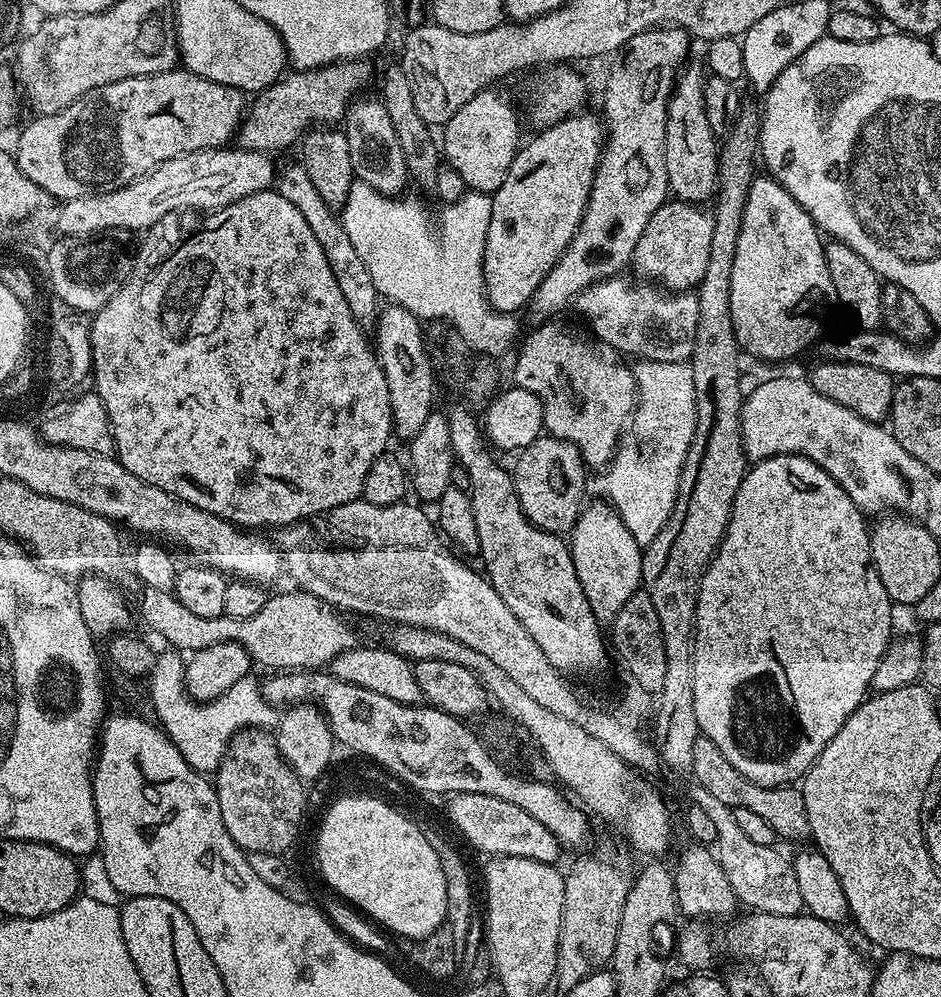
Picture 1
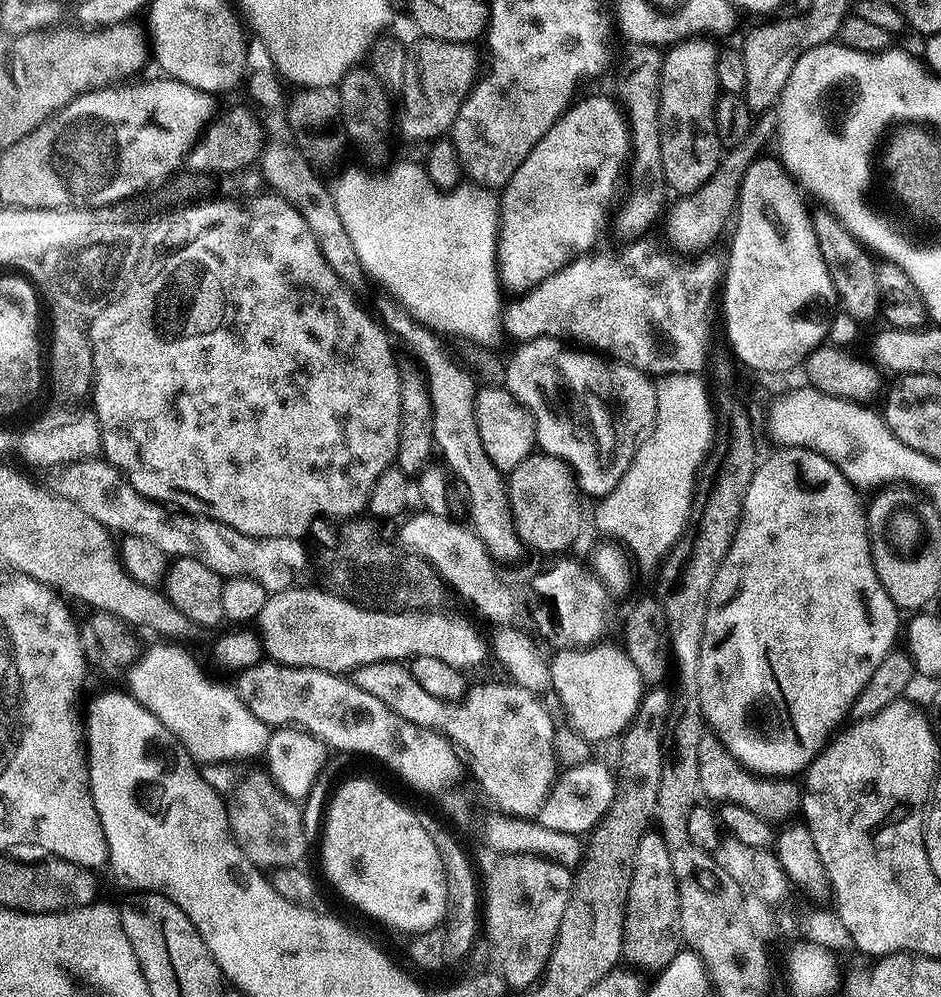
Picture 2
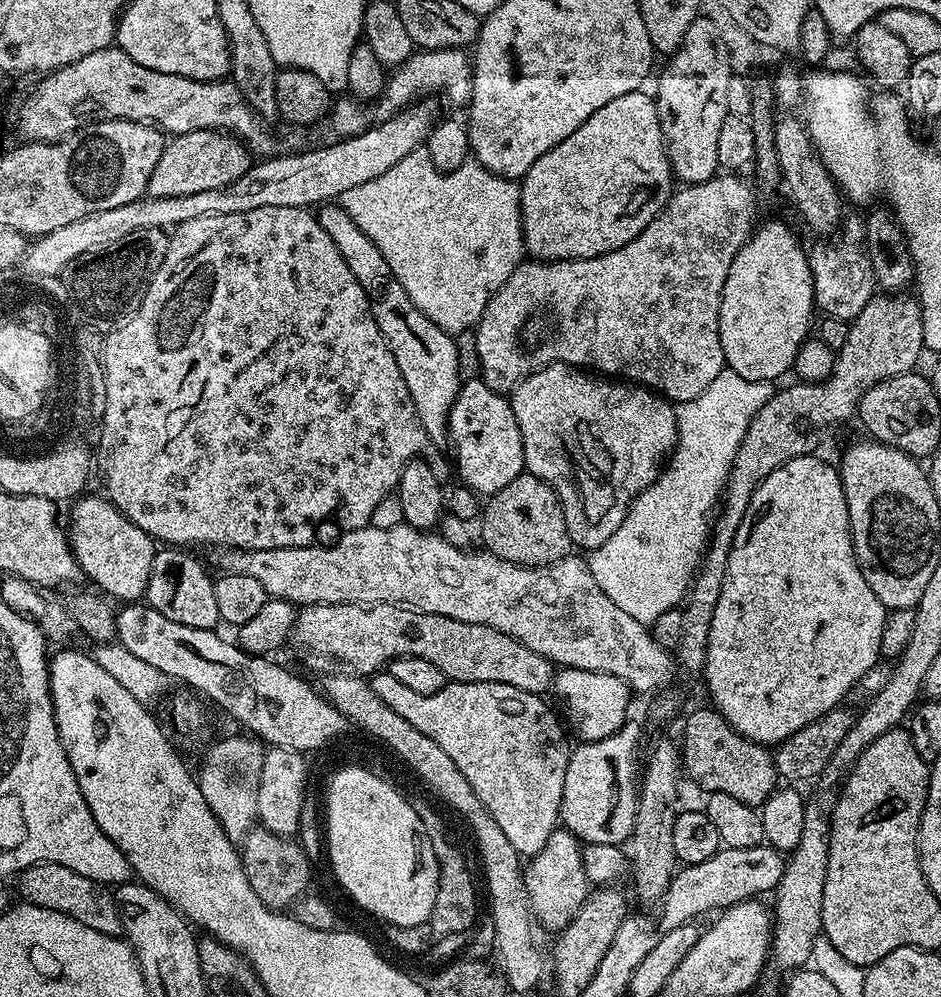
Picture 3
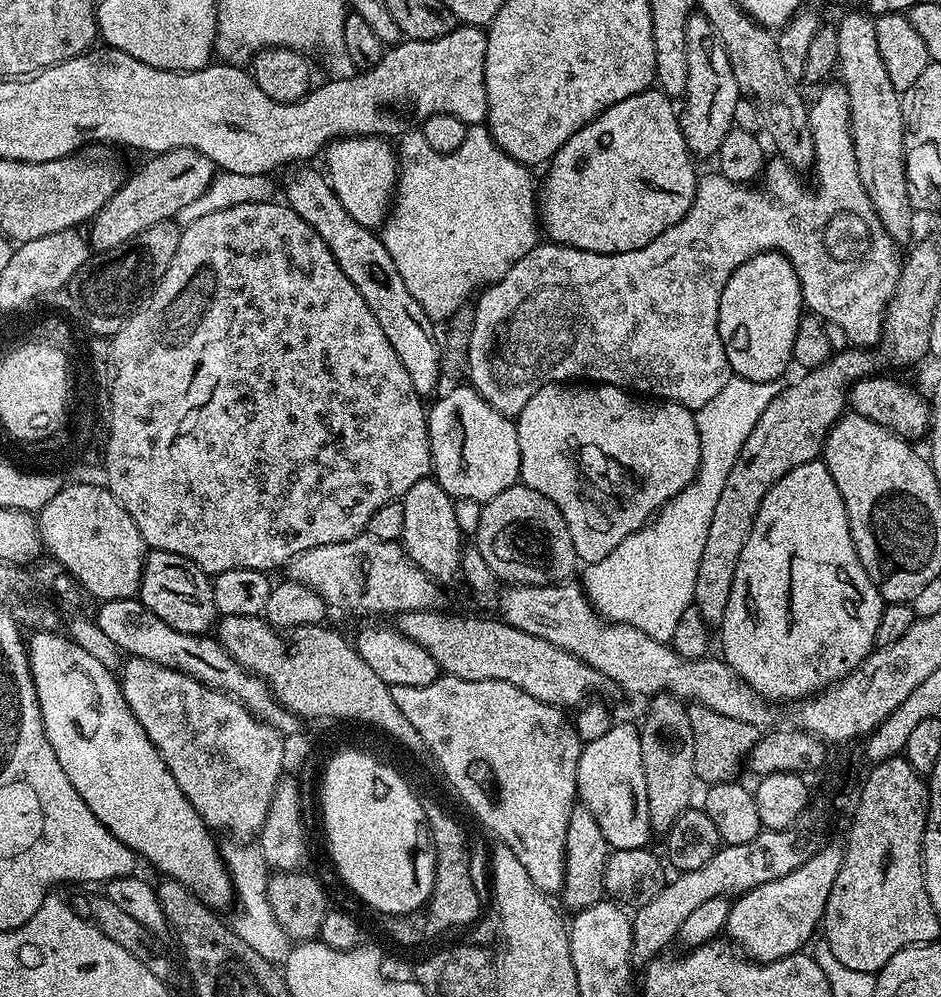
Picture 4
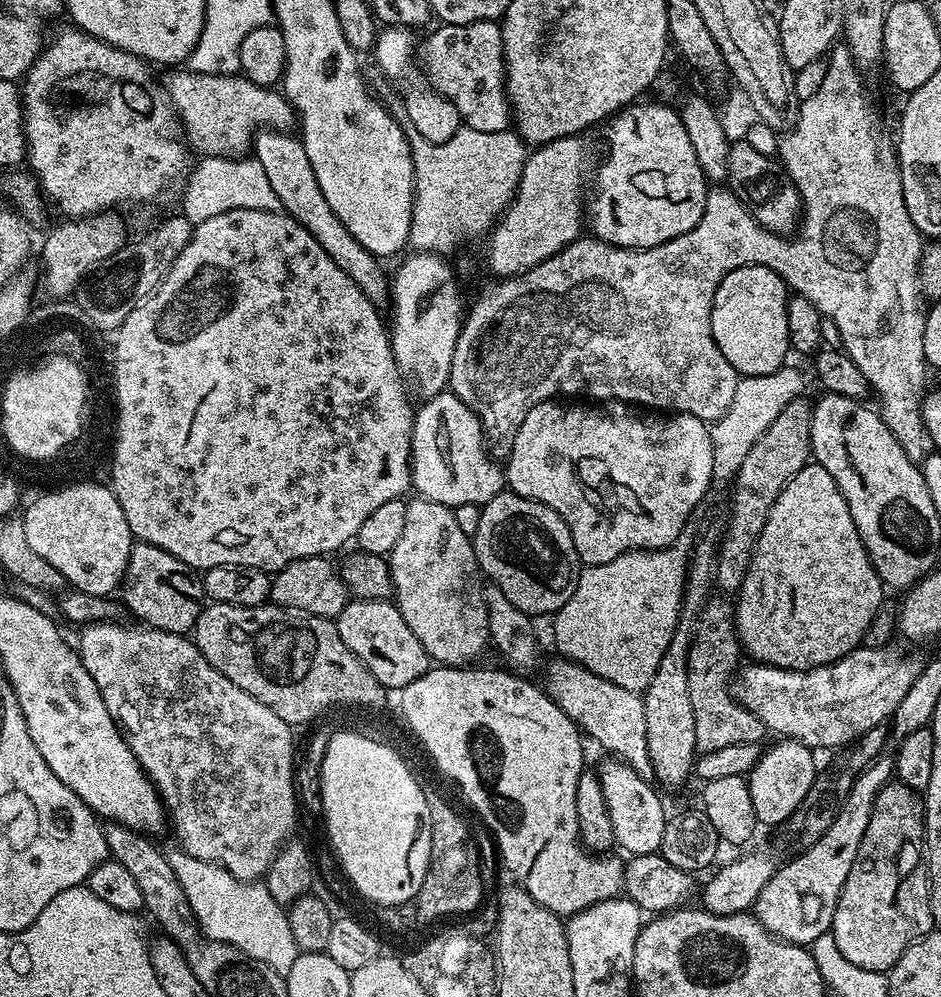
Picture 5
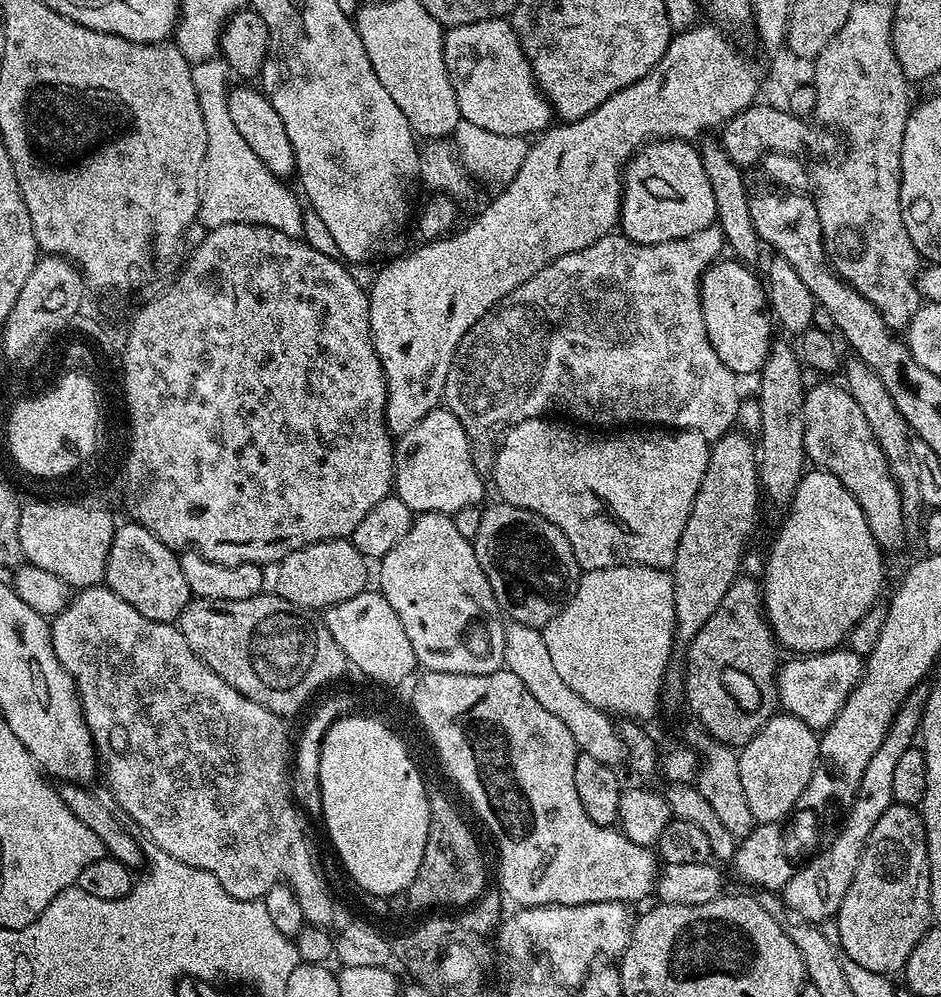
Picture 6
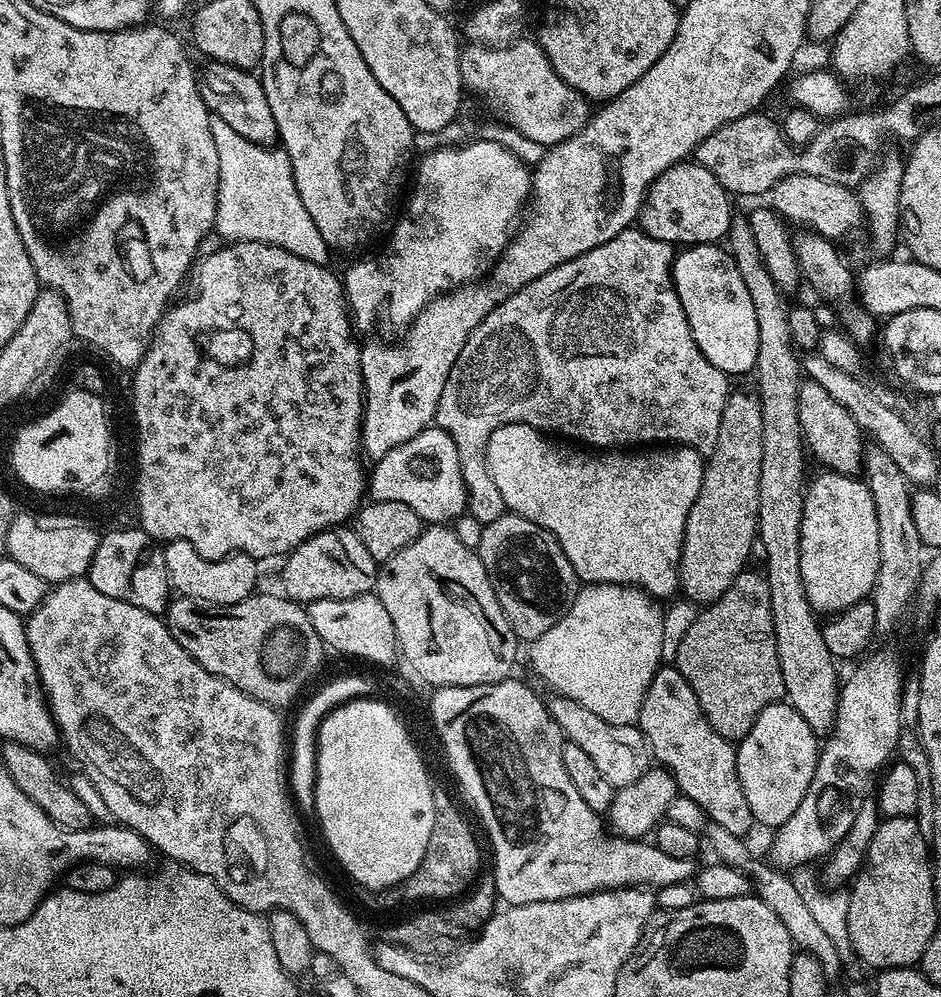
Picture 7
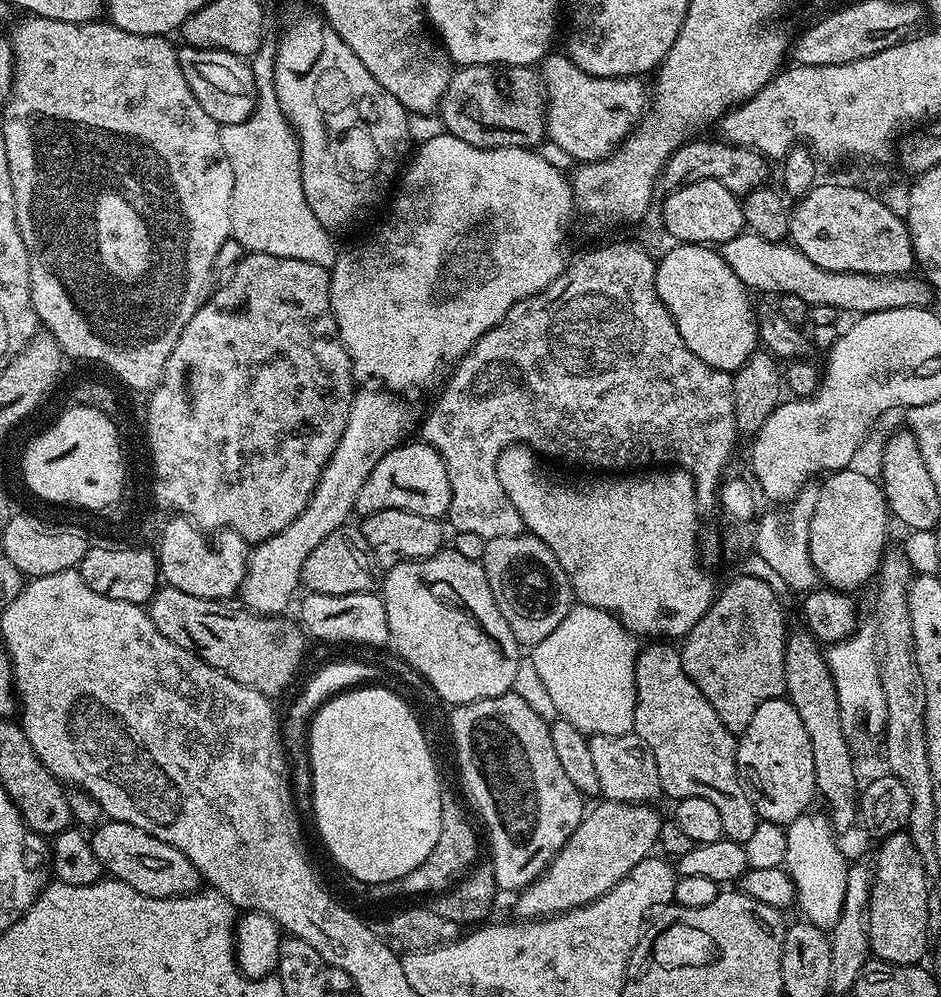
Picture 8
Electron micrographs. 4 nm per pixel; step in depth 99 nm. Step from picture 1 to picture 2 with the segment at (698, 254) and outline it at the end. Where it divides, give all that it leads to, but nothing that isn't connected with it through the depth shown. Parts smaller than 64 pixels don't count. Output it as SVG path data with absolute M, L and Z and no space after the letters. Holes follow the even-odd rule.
M749 138L737 148L731 149L721 159L720 164L714 170L714 174L698 190L681 195L680 200L672 209L667 209L668 221L665 222L664 232L673 249L680 254L700 254L720 234L724 228L724 219L731 217L736 211L736 205L740 199L740 183L746 174L748 165L756 159L761 151L756 138Z

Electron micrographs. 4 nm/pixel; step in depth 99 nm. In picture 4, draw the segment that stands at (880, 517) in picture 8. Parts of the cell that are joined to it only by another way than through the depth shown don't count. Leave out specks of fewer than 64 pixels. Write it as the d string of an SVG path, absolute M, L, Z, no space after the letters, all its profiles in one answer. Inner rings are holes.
M817 458L794 466L780 481L762 498L762 506L758 506L758 514L750 526L750 534L746 538L746 546L742 546L742 554L738 554L738 568L734 570L734 586L730 586L730 602L726 602L726 614L718 626L720 632L720 652L724 663L730 665L757 694L769 702L775 700L792 700L799 702L814 696L816 693L835 684L857 666L877 647L876 631L880 629L880 621L884 619L886 602L880 597L880 591L866 574L858 554L854 550L854 542L850 534L850 522L846 514L846 506L842 502L842 494L838 486L834 486L834 478L830 478L830 470L823 459Z

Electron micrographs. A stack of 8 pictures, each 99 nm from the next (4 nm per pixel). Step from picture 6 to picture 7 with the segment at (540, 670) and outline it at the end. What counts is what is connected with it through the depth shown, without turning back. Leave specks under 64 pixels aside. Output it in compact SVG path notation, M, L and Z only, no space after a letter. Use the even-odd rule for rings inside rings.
M553 695L551 699L547 701L548 713L563 730L565 741L583 750L606 778L606 782L610 782L610 786L630 786L630 782L638 782L638 778L646 774L650 766L648 739L640 733L635 723L606 722L606 718L598 718L598 714L586 710L586 706L578 706L578 702L570 698Z

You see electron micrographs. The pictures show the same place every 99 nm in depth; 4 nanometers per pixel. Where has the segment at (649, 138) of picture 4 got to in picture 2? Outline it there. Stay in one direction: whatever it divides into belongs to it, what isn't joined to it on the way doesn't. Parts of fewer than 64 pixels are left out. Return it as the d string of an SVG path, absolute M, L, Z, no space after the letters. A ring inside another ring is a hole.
M588 96L585 100L583 98L577 99L561 116L560 121L552 126L547 134L536 143L534 150L530 150L530 154L526 154L526 162L522 162L522 166L518 166L518 170L514 170L514 178L510 178L510 182L504 185L498 196L500 201L500 233L496 243L496 260L500 283L507 291L508 288L512 294L528 291L534 286L538 286L546 278L550 278L558 270L565 268L573 260L578 260L581 256L591 253L595 249L592 247L595 246L596 239L603 234L607 224L609 227L608 207L611 206L612 199L616 196L616 183L620 180L620 171L623 168L625 171L626 165L629 163L631 150L632 135L629 132L628 117L625 115L624 108L615 99L612 101L608 96Z

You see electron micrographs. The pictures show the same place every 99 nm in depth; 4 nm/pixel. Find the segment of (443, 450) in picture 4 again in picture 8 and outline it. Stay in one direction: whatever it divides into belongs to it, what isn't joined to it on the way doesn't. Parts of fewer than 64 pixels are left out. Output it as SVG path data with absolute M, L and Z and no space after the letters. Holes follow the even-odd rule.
M405 442L399 448L390 450L382 462L370 470L370 478L366 478L362 490L358 490L354 512L357 517L363 518L378 514L378 510L406 510L410 514L422 514L435 520L447 517L451 501L450 478L440 452L423 442Z

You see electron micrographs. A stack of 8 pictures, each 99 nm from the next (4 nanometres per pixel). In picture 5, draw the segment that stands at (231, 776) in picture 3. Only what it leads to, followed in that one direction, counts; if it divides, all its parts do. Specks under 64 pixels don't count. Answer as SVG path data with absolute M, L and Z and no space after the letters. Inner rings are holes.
M176 852L167 853L168 861L192 906L199 931L201 928L204 931L201 933L209 940L226 942L239 952L250 954L250 958L266 962L275 972L286 974L290 966L294 966L298 951L288 913L270 898L268 887L262 882L239 880L222 866Z

